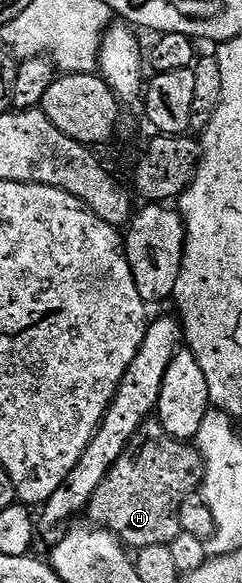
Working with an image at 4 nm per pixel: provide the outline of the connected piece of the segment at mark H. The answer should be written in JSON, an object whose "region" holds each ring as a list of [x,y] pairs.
{"region":[[[146,419],[89,496],[87,517],[94,526],[116,535],[130,550],[169,546],[182,532],[177,518],[180,504],[187,495],[198,492],[204,480],[205,461],[196,444],[167,435],[160,421]]]}

